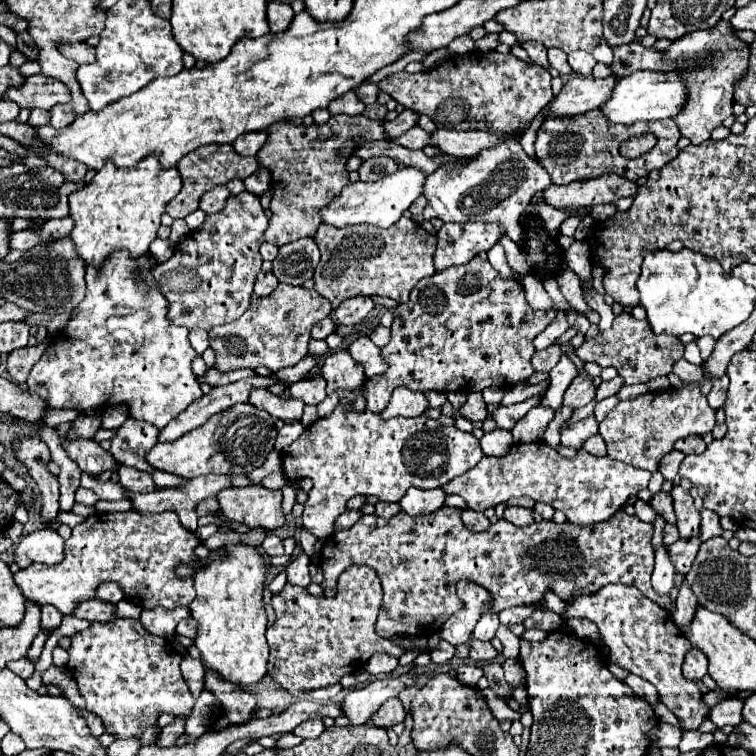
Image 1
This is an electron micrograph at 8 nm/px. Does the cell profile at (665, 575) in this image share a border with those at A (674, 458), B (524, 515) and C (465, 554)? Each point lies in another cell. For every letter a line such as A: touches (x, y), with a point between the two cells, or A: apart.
A: apart
B: apart
C: touches (651, 576)

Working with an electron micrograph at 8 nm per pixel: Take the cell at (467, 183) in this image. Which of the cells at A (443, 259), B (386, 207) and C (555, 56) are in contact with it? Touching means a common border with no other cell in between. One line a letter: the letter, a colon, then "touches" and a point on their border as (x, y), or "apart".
A: touches (479, 222)
B: touches (422, 185)
C: apart

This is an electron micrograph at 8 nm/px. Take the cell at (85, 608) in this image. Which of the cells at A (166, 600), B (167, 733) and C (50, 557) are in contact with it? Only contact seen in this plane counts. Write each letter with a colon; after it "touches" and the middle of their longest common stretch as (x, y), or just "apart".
A: touches (81, 601)
B: apart
C: apart

